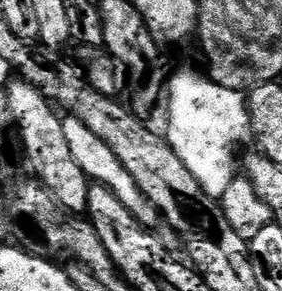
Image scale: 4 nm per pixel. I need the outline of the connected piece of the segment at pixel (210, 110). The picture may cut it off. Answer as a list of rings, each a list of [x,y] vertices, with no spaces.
[[[182,69],[178,74],[171,76],[168,81],[168,101],[170,97],[170,118],[166,121],[166,129],[164,128],[164,136],[169,141],[172,151],[176,151],[176,155],[180,155],[180,160],[184,162],[184,167],[188,167],[188,171],[192,171],[192,175],[196,175],[196,183],[200,183],[200,187],[204,187],[204,191],[209,197],[220,199],[224,195],[224,191],[228,191],[228,183],[232,183],[236,174],[239,172],[240,165],[234,162],[234,152],[245,143],[251,140],[252,128],[250,126],[250,106],[247,98],[243,96],[237,89],[229,89],[223,85],[217,85],[212,78],[205,72],[197,73],[194,69]]]

